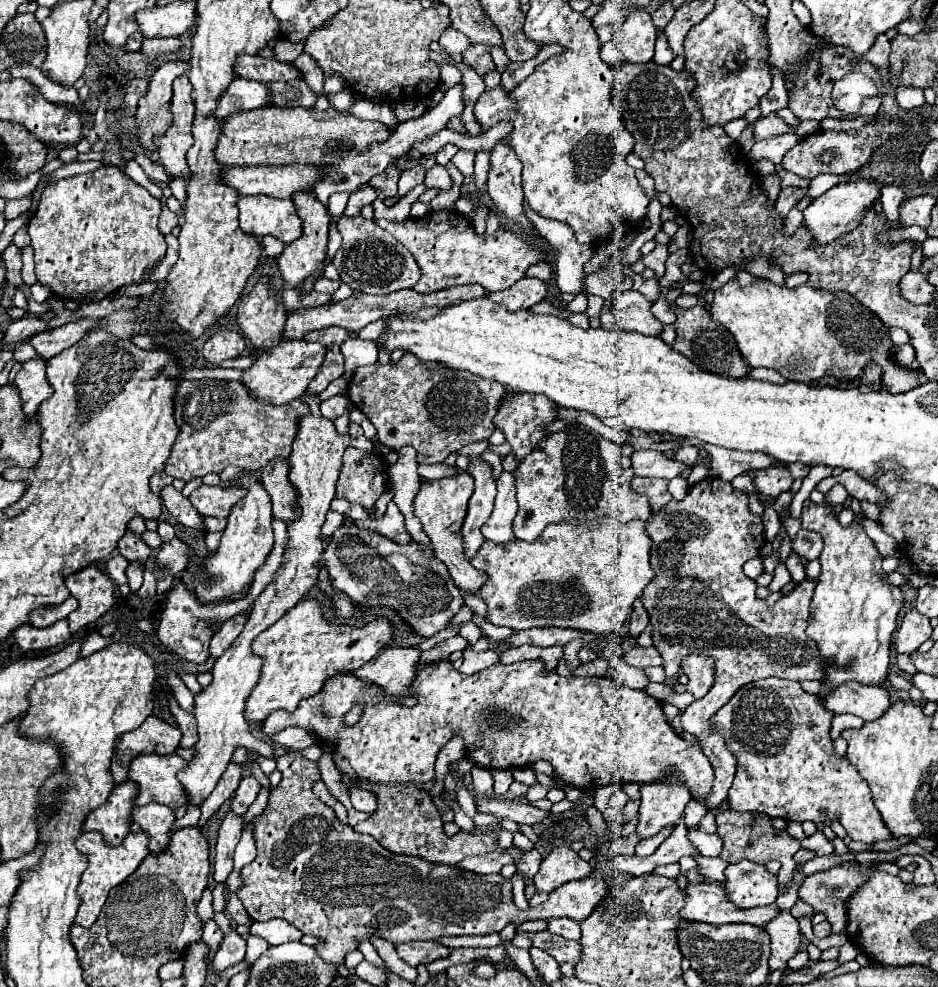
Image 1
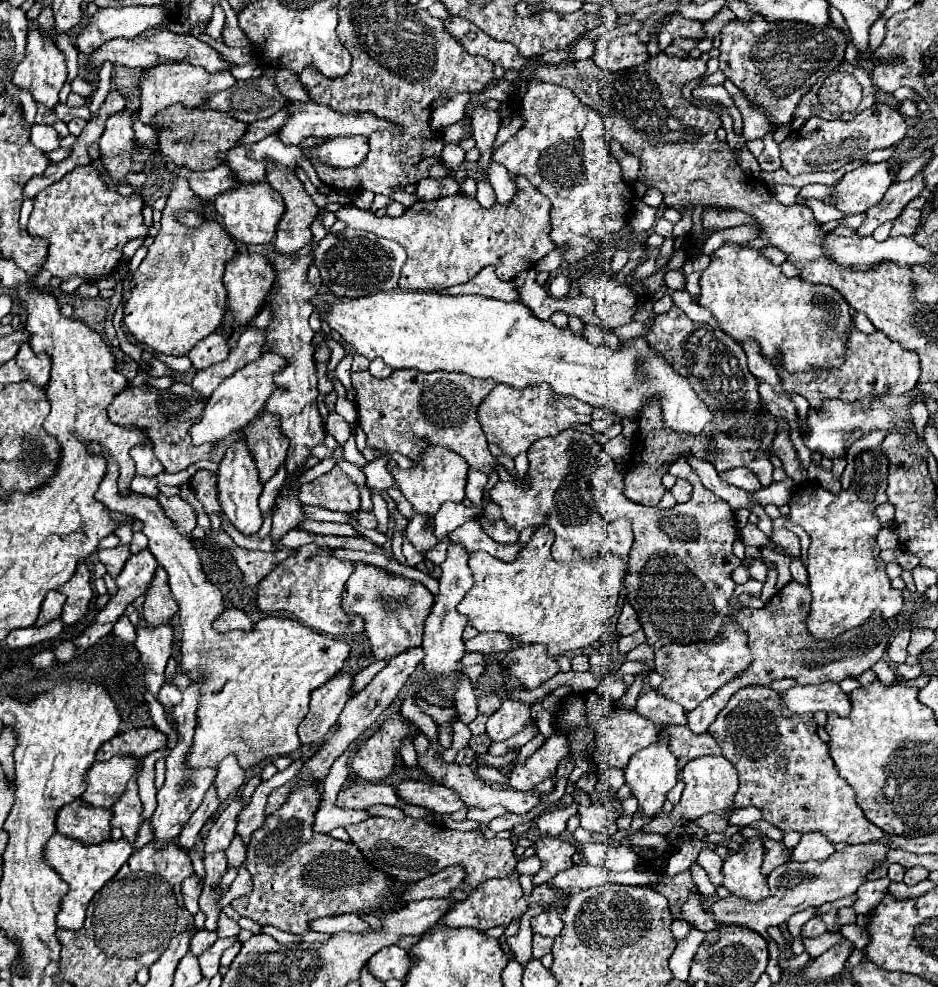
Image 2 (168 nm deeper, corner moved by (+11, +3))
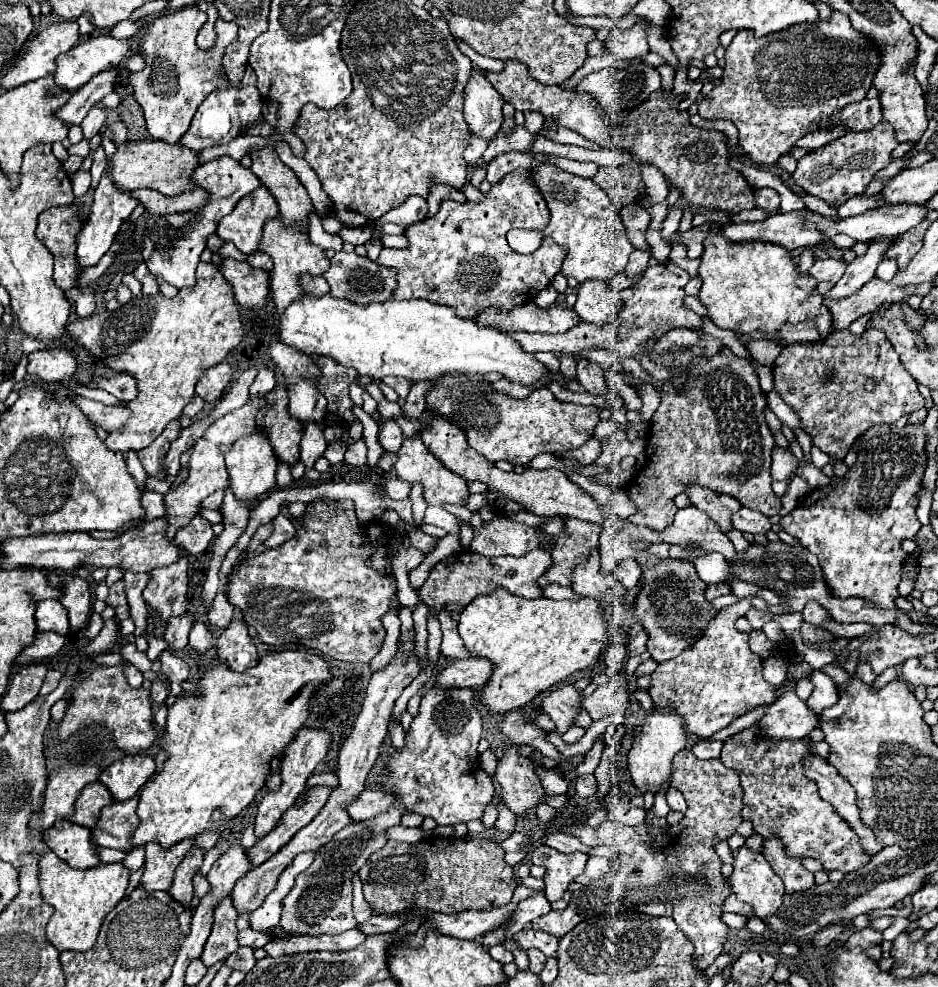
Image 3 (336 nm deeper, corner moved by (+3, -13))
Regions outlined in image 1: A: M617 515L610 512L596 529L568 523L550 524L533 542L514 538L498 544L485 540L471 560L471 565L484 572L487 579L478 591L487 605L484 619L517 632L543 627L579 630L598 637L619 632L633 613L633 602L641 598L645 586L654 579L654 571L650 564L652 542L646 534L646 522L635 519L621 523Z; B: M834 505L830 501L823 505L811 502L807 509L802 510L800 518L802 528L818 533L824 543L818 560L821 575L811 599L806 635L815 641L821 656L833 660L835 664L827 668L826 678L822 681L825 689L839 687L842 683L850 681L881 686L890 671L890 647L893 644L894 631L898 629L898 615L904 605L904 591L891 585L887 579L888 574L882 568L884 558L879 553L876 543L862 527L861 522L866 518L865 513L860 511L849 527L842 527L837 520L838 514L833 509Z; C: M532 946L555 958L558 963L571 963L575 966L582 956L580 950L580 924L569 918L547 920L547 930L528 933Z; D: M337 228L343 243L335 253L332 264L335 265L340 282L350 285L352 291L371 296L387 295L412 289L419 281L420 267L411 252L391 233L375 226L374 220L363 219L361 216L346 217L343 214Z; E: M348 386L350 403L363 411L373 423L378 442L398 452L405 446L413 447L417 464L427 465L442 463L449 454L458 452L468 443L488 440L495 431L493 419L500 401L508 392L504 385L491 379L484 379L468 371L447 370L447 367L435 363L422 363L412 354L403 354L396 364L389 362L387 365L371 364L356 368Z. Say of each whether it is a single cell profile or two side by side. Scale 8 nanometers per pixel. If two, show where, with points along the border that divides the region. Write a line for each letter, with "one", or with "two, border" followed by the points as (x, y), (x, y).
A: one
B: one
C: two, border (546, 930), (562, 936), (578, 942)
D: one
E: one

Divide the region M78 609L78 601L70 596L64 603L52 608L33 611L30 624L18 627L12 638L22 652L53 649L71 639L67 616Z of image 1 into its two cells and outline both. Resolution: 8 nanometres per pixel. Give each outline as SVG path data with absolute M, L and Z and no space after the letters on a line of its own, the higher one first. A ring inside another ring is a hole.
M70 596L64 603L59 604L59 606L33 611L30 614L30 624L34 624L34 627L37 628L50 627L50 624L67 618L76 609L78 609L78 601L73 596Z
M67 619L50 624L50 627L37 628L34 624L26 624L12 632L12 638L22 652L53 649L64 645L71 639L71 633Z

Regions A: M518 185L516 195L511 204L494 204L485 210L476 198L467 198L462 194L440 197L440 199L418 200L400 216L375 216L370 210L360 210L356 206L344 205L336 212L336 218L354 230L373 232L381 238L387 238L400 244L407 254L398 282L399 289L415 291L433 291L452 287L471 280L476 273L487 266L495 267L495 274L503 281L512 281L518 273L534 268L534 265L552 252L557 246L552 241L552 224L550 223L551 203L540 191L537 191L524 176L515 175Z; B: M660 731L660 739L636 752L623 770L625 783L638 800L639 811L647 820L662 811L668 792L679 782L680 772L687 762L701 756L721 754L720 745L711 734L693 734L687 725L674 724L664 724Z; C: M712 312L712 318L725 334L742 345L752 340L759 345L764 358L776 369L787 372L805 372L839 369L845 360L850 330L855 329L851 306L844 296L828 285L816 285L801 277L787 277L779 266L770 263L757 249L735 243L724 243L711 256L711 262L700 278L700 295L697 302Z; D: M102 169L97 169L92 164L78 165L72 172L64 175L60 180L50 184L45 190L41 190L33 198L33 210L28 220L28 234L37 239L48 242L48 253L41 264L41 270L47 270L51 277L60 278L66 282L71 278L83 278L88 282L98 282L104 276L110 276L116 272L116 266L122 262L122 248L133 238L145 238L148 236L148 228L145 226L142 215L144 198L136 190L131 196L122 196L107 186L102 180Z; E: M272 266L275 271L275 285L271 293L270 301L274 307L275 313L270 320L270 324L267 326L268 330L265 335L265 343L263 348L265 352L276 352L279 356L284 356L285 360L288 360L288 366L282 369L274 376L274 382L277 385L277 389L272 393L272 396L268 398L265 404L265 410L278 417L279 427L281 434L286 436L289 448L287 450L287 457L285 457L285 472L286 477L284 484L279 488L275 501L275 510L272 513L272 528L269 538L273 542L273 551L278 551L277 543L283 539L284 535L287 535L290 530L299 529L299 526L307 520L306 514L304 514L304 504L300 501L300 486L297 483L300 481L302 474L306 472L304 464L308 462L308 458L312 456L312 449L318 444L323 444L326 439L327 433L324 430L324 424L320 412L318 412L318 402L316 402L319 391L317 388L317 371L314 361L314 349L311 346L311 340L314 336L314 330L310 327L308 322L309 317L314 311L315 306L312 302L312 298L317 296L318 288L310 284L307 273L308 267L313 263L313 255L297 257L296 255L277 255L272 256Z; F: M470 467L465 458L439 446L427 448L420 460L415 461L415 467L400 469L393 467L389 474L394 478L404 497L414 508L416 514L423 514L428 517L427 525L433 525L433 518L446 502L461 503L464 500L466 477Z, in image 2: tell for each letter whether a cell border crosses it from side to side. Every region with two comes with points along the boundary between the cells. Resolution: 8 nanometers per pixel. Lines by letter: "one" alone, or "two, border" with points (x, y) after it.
A: one
B: two, border (661, 733), (666, 736), (668, 749), (676, 757), (676, 766), (680, 771)
C: one
D: one
E: one
F: one

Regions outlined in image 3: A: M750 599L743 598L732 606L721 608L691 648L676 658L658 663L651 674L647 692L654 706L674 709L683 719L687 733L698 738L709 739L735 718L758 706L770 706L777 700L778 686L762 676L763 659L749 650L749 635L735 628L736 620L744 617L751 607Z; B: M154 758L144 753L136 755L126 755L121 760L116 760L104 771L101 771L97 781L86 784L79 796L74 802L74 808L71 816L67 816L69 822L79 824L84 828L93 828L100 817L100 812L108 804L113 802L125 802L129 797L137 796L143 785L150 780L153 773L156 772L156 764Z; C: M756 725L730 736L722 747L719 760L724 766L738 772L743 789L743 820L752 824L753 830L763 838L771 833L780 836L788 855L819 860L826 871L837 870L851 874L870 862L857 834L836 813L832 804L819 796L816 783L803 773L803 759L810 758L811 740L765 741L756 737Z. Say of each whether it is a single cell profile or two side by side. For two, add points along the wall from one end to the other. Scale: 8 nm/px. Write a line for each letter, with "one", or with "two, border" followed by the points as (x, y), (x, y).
A: one
B: two, border (97, 781), (109, 791), (113, 801)
C: one

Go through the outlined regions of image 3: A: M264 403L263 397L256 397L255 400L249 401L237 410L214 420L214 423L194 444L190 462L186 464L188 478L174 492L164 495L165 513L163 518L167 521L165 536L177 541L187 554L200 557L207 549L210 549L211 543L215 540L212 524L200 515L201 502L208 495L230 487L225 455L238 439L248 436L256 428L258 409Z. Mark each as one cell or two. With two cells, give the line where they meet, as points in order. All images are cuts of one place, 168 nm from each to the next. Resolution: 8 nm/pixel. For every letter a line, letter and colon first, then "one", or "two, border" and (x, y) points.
A: two, border (199, 513), (175, 532), (174, 539)

